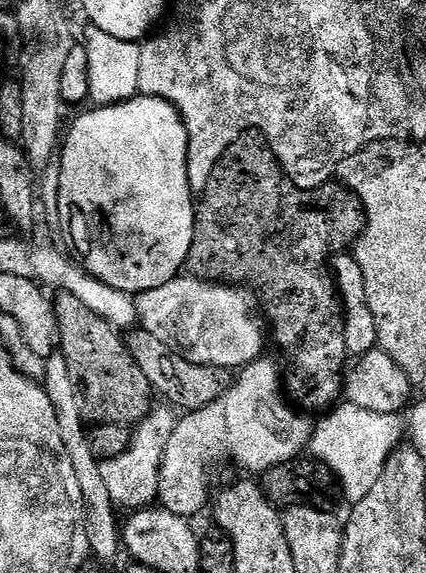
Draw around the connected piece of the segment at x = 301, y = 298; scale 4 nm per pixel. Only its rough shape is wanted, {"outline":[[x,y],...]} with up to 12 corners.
{"outline":[[268,136],[228,142],[186,266],[254,285],[304,408],[345,391],[329,264],[351,229],[305,217]]}

